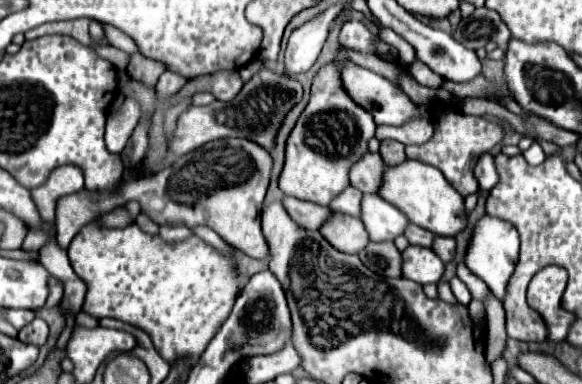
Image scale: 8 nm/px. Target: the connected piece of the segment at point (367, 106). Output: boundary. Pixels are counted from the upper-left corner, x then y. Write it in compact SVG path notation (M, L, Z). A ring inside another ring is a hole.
M338 48L336 52L336 60L334 60L340 68L340 78L342 78L342 86L344 90L348 92L348 96L358 104L362 106L364 110L368 110L372 116L374 116L374 122L378 126L382 124L390 124L390 126L402 126L408 118L420 114L420 116L428 116L428 108L426 106L416 106L396 84L392 84L390 80L386 80L384 76L378 76L376 72L368 70L368 68L362 68L358 64L354 64L348 54L346 54L346 48Z

